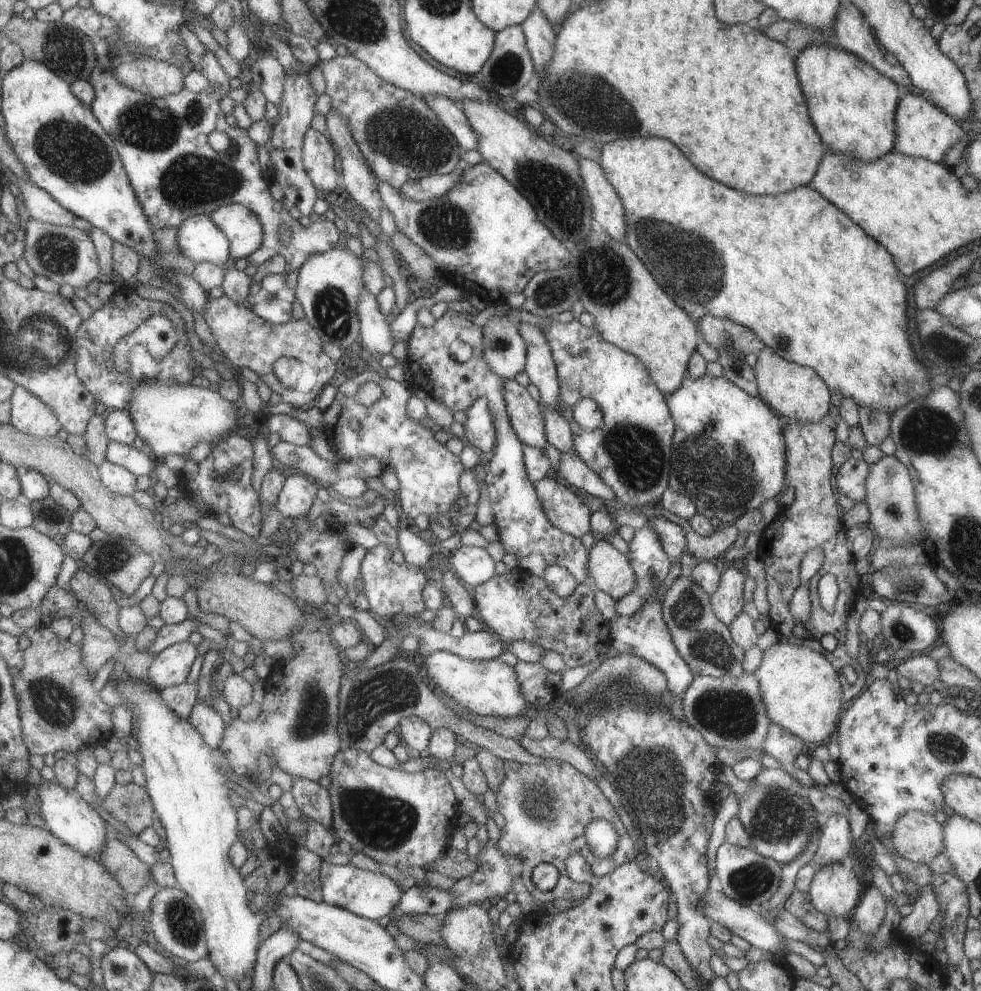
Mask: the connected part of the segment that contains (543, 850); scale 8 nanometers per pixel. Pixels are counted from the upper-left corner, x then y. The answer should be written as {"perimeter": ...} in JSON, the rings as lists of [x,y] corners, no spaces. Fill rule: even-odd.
{"perimeter":[[[543,760],[537,765],[505,761],[503,772],[504,778],[495,796],[497,812],[504,818],[504,826],[500,829],[496,845],[505,855],[521,858],[523,872],[520,879],[537,904],[542,905],[556,898],[564,898],[575,904],[590,893],[588,883],[576,883],[565,870],[565,859],[571,853],[578,852],[587,861],[595,878],[609,874],[623,863],[634,862],[638,852],[635,843],[619,821],[616,810],[588,776],[582,775],[569,763],[555,760]],[[595,819],[609,821],[617,833],[618,842],[612,855],[596,857],[585,840],[585,827]],[[541,862],[549,862],[558,870],[557,883],[545,892],[539,891],[531,882],[531,870]]]}

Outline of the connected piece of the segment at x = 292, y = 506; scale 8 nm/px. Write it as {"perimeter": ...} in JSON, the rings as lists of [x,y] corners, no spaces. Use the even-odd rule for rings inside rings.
{"perimeter":[[[298,473],[284,480],[274,507],[284,518],[304,516],[317,496],[318,485],[311,478]]]}

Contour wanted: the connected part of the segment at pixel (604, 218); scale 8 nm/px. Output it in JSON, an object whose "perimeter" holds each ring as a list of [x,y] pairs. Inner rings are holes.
{"perimeter":[[[577,156],[577,162],[595,226],[603,229],[613,240],[624,242],[626,220],[615,189],[603,176],[597,161]]]}

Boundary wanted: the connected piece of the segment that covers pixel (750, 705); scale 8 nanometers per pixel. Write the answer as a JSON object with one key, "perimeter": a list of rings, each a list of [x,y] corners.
{"perimeter":[[[743,672],[737,676],[724,674],[721,678],[694,676],[680,696],[684,720],[716,750],[761,749],[760,744],[771,722],[767,718],[758,686],[758,680],[751,673]]]}

